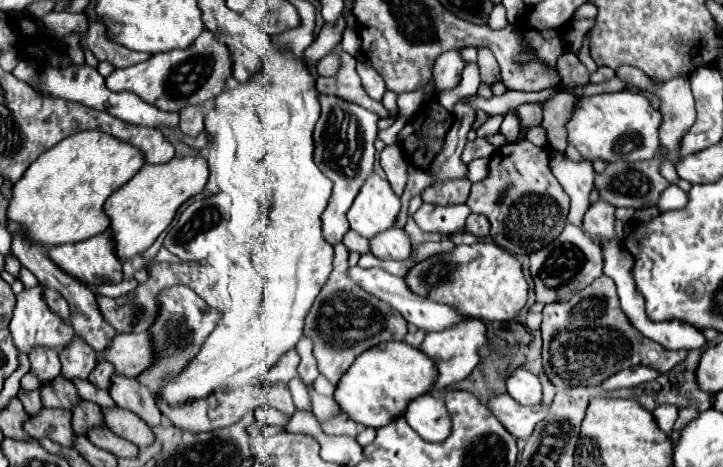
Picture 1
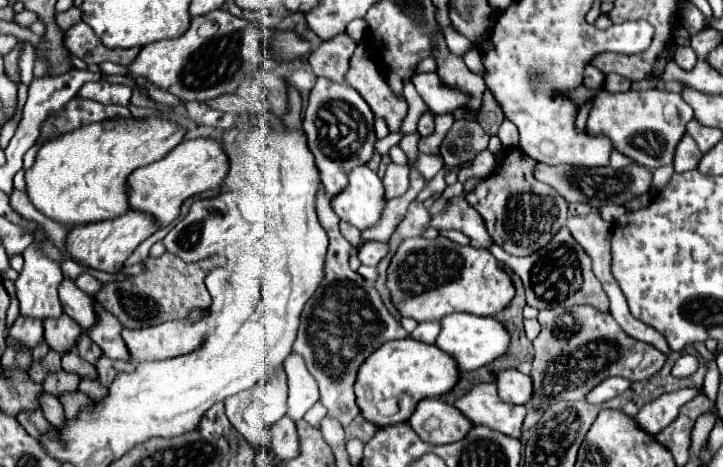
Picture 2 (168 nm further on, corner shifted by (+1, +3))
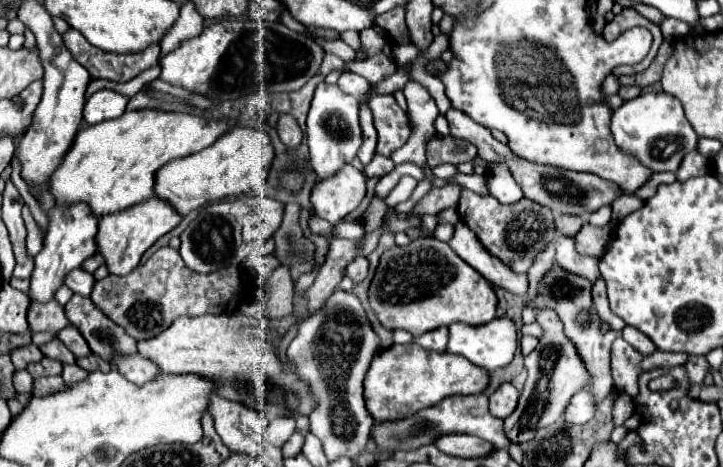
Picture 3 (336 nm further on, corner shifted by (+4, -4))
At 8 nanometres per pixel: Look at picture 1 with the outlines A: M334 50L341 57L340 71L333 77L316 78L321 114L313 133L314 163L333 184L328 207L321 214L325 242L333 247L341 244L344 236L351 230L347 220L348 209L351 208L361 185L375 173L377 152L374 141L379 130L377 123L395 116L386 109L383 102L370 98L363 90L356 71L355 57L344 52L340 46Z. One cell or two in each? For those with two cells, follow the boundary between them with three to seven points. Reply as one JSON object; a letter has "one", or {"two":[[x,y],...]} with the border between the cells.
{"A":{"two":[[319,94],[335,95],[338,98],[361,105],[372,111],[379,119]]}}

